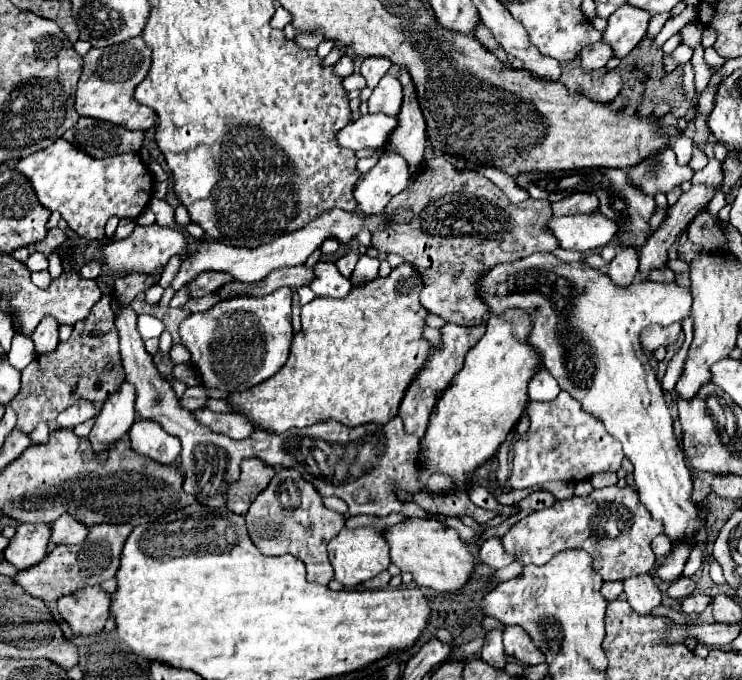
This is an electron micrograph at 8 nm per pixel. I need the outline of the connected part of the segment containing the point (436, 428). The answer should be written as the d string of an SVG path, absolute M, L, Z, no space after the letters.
M506 310L502 316L488 316L486 334L470 348L464 368L456 374L432 412L428 434L420 448L420 456L426 458L426 464L420 468L420 480L426 482L424 492L464 490L464 480L470 478L486 458L496 454L520 420L528 402L526 386L542 368L538 352L526 344L530 332L532 318L524 310Z

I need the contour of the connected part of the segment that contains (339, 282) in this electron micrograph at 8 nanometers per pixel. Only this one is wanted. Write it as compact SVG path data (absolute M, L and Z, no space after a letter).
M318 262L314 266L316 270L316 278L312 280L312 290L316 296L324 296L324 298L344 298L350 290L352 284L348 278L344 278L336 266L332 262Z

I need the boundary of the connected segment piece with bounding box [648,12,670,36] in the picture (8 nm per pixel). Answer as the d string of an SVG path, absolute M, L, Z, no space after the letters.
M670 12L668 14L656 14L656 16L652 16L650 26L648 26L648 36L656 36L668 18L670 18Z

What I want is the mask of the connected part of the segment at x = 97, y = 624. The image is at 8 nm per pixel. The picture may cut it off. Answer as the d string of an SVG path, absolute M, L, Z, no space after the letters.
M102 586L80 588L58 600L60 616L78 636L94 636L102 632L110 614L110 594Z

